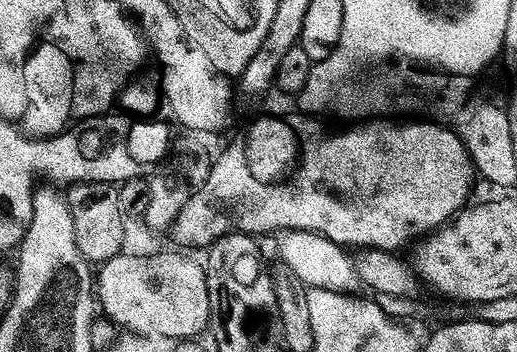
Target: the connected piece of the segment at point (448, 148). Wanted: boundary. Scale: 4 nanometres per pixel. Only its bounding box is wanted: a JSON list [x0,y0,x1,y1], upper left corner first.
[191,114,478,250]

